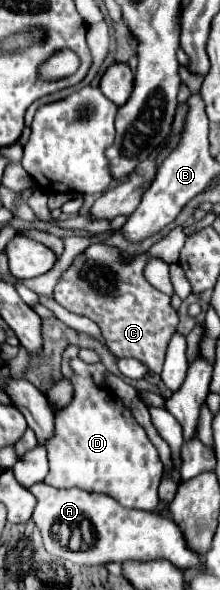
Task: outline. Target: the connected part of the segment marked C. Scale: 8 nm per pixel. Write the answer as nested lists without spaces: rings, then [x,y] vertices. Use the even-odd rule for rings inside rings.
[[[90,245],[62,275],[54,299],[68,311],[98,323],[108,349],[116,357],[134,357],[146,363],[152,373],[160,373],[168,341],[178,325],[178,313],[170,305],[170,297],[146,281],[144,263],[146,255],[122,263],[118,249]]]

